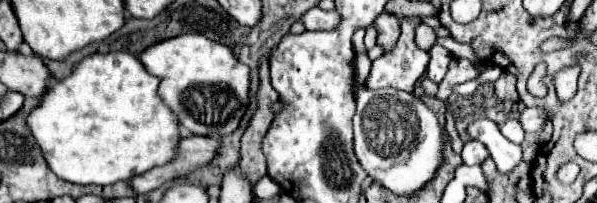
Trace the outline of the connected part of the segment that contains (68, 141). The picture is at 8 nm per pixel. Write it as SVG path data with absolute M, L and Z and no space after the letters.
M112 51L112 53L94 53L94 55L88 55L84 57L80 63L74 65L72 73L58 81L54 87L48 87L46 93L42 95L40 103L36 105L36 109L28 115L28 127L32 131L32 135L36 137L36 143L40 145L42 153L44 153L44 159L48 163L48 167L64 181L68 183L78 183L78 185L110 185L110 183L116 183L116 181L128 181L130 177L138 175L138 173L144 173L156 165L164 165L168 161L172 161L172 157L176 155L176 145L178 145L178 121L174 117L174 113L162 103L162 99L156 95L156 89L158 89L158 77L150 75L144 65L140 63L138 57L126 53L126 51Z

